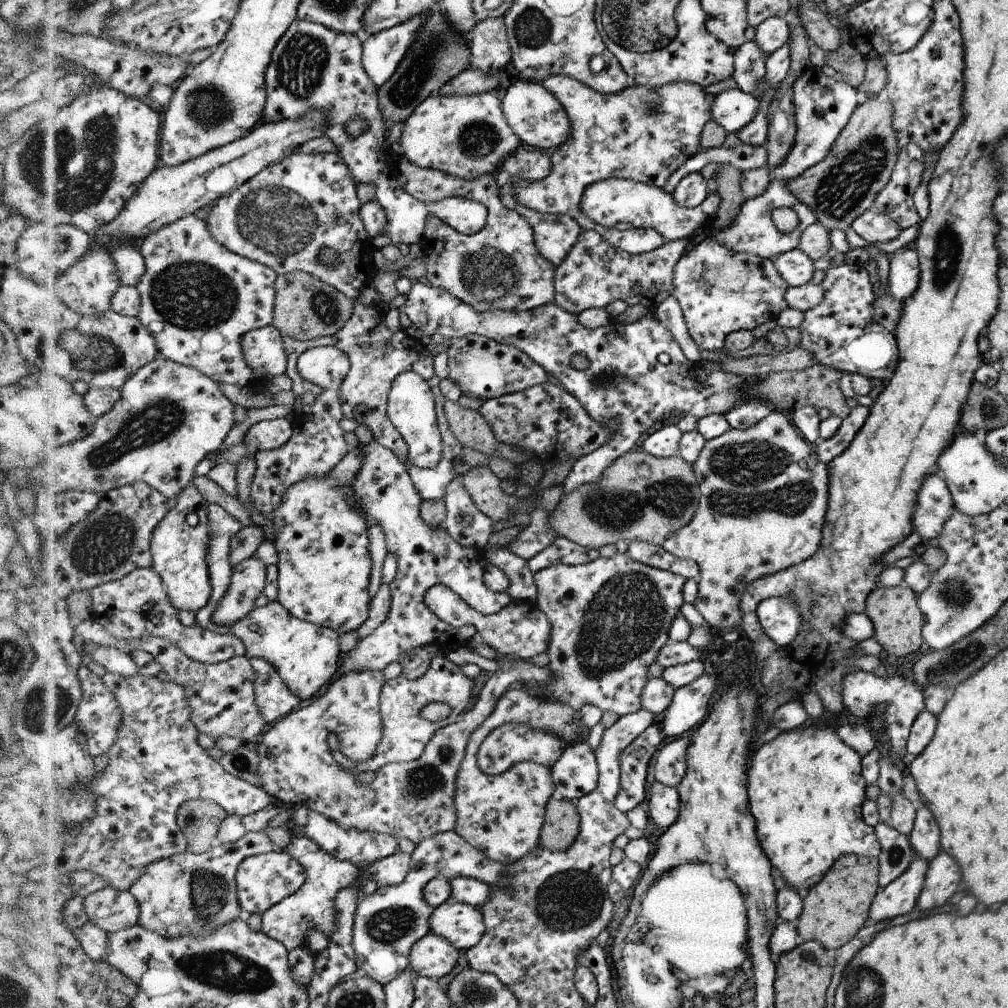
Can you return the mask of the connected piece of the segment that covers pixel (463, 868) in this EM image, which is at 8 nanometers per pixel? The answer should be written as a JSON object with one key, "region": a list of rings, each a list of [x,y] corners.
{"region":[[[454,831],[438,833],[418,843],[412,854],[412,869],[399,885],[378,887],[373,895],[361,897],[361,901],[358,901],[353,920],[353,946],[356,950],[357,968],[360,973],[377,979],[383,985],[388,985],[407,970],[412,949],[431,931],[429,920],[435,908],[425,901],[425,886],[436,877],[444,876],[447,879],[470,877],[487,884],[504,883],[503,880],[507,877],[507,866],[487,857]]]}

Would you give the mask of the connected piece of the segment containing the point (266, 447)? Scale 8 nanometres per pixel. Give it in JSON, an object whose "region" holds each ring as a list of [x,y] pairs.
{"region":[[[266,419],[250,426],[245,442],[260,451],[271,451],[287,445],[294,436],[295,420]]]}

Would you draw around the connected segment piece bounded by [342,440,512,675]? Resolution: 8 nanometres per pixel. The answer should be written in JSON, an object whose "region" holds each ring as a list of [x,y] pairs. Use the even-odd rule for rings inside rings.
{"region":[[[373,440],[365,445],[360,445],[359,451],[361,452],[361,465],[356,476],[350,479],[351,482],[348,486],[353,488],[354,504],[358,507],[358,510],[362,510],[366,514],[367,520],[372,524],[380,525],[384,532],[387,553],[394,554],[398,569],[394,580],[389,584],[391,607],[387,617],[378,628],[372,631],[370,636],[362,638],[356,645],[356,648],[347,653],[342,665],[342,675],[356,669],[383,671],[390,663],[398,661],[402,652],[416,648],[416,646],[443,643],[450,650],[456,650],[464,647],[472,638],[476,638],[477,630],[472,625],[453,627],[441,618],[438,618],[438,615],[434,614],[434,611],[431,611],[429,606],[426,606],[425,594],[434,585],[450,587],[464,602],[467,602],[474,610],[477,610],[484,616],[496,614],[502,610],[502,607],[512,602],[512,598],[508,593],[495,593],[485,585],[485,572],[482,564],[480,564],[478,548],[462,546],[461,543],[452,538],[443,524],[430,525],[420,517],[422,497],[420,497],[418,490],[414,487],[406,471],[406,466],[400,462],[389,448]]]}

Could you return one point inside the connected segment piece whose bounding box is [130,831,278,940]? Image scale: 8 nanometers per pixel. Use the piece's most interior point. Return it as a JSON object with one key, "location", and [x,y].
{"location":[197,894]}

